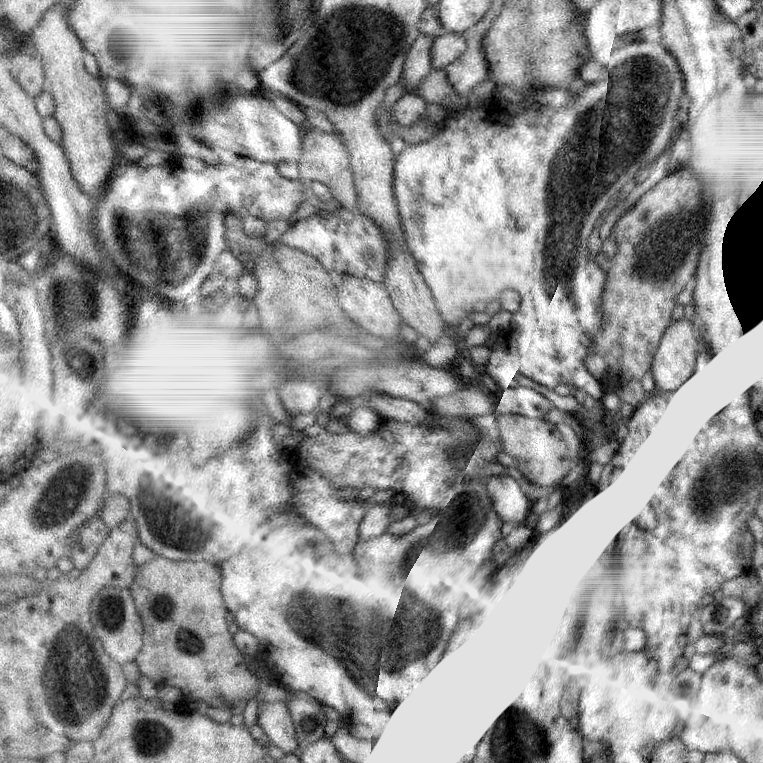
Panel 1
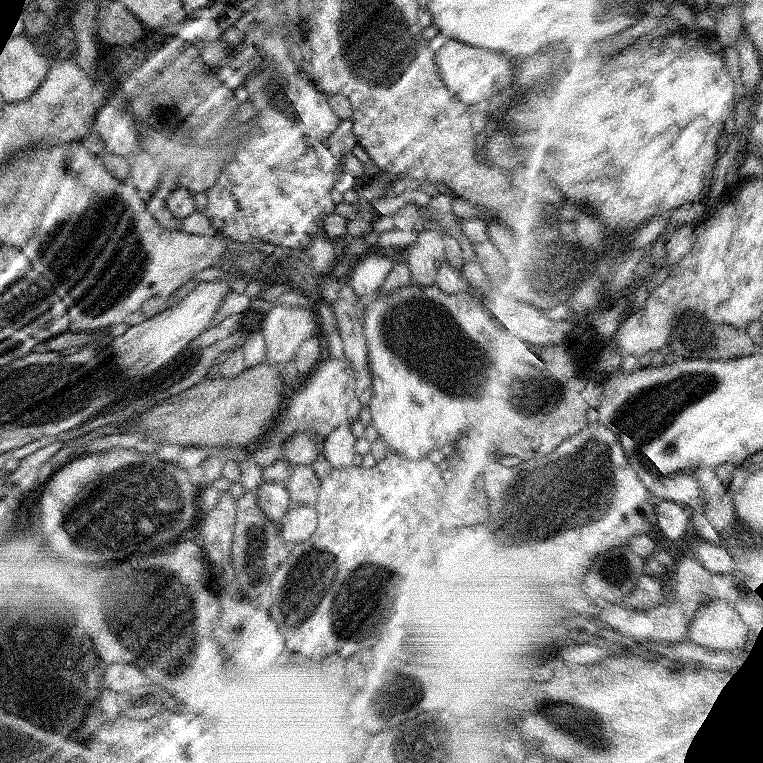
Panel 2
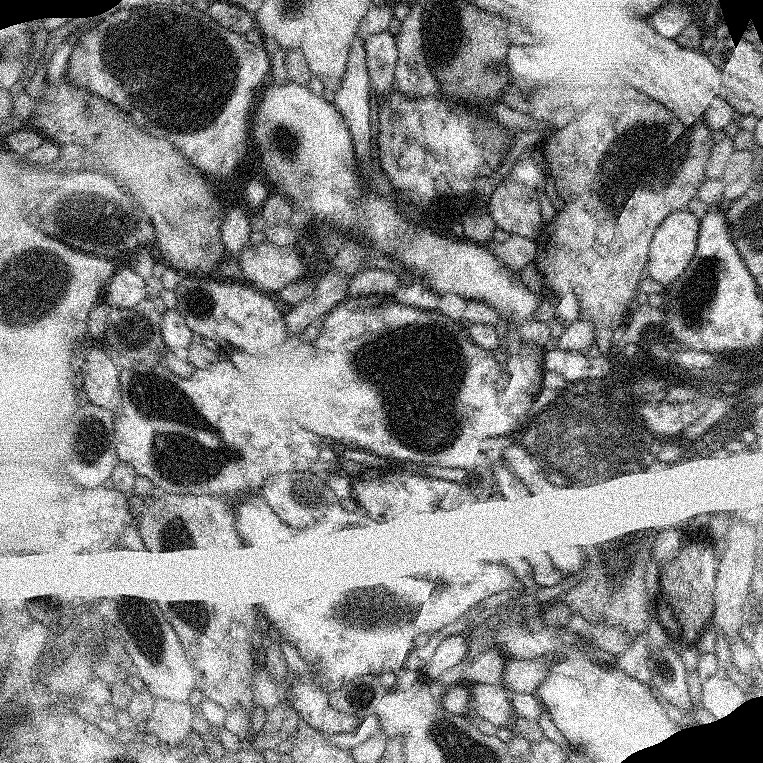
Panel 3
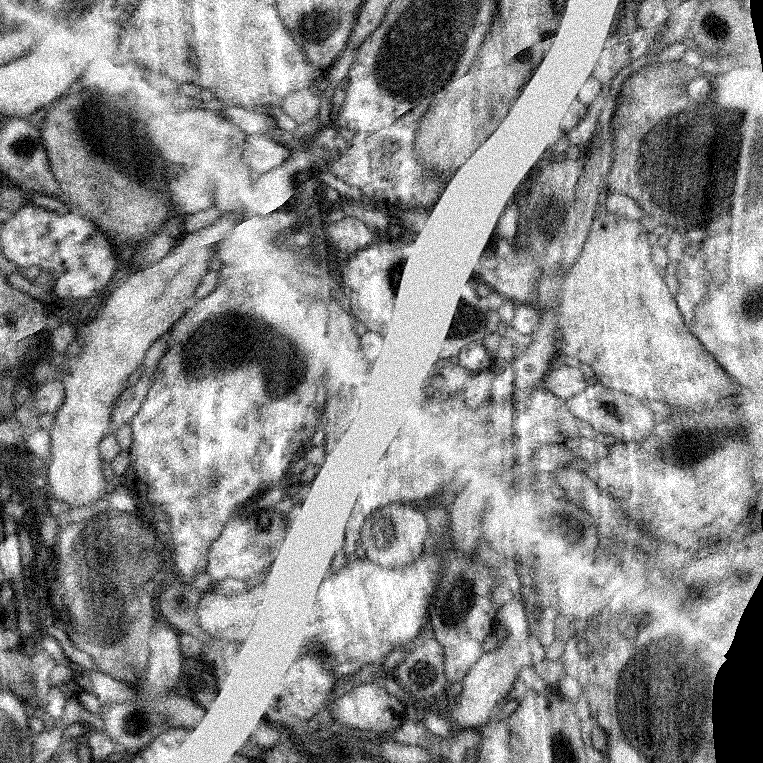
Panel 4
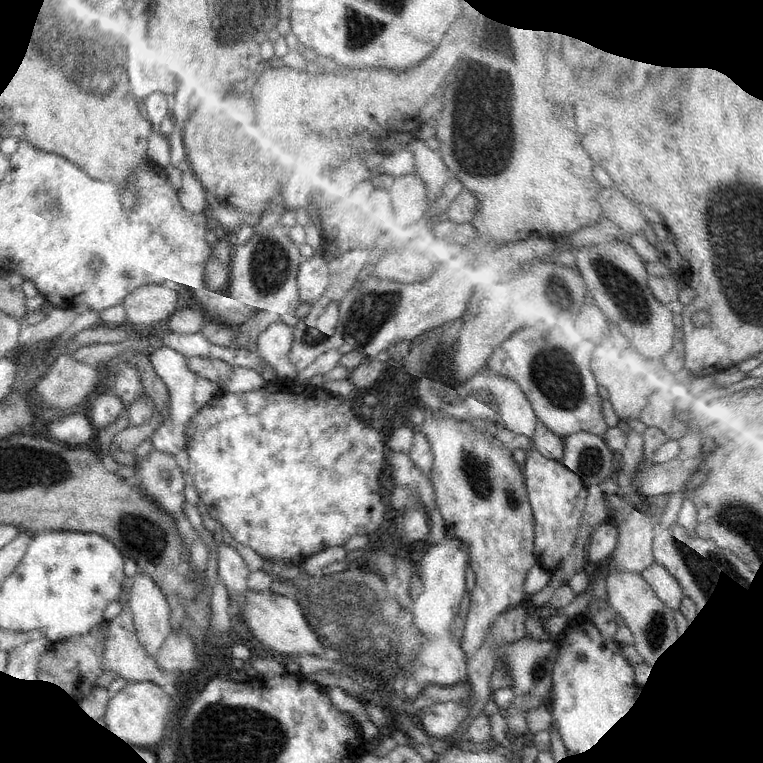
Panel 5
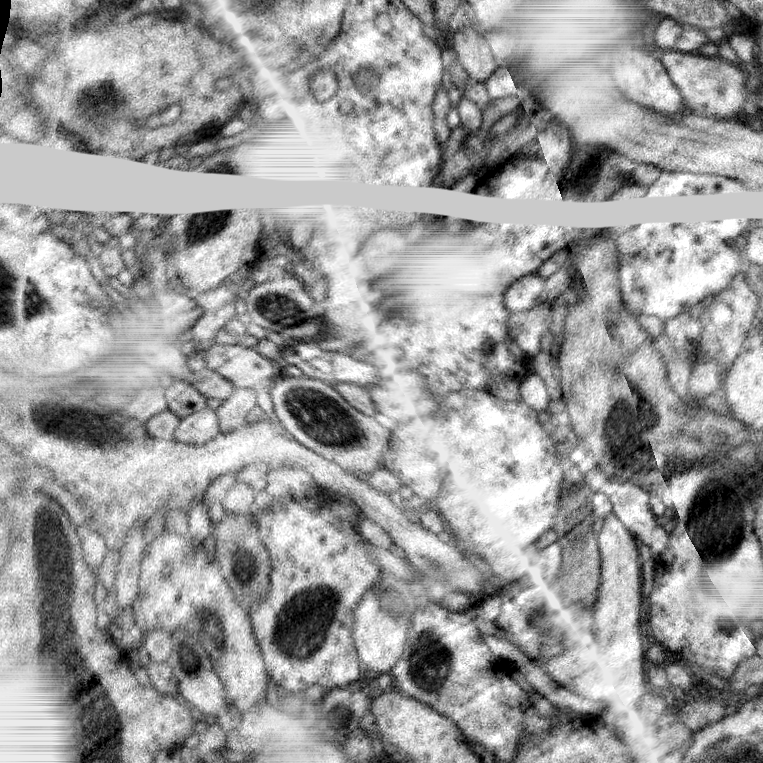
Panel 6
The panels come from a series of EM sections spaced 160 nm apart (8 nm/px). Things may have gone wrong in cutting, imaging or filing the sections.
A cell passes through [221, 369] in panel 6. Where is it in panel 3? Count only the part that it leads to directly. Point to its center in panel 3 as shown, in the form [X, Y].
[102, 384]

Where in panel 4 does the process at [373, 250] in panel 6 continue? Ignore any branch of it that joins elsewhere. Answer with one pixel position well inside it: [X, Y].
[348, 235]

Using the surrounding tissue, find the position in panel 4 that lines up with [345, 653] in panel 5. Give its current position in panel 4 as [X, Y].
[78, 565]

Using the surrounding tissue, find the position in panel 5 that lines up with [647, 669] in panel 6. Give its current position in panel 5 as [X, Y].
[405, 714]

